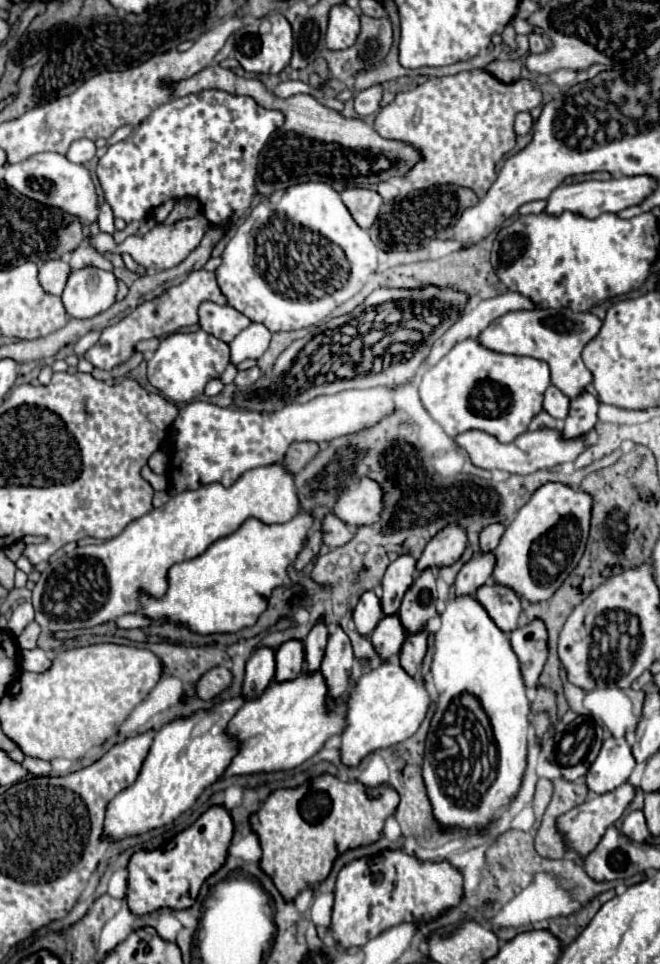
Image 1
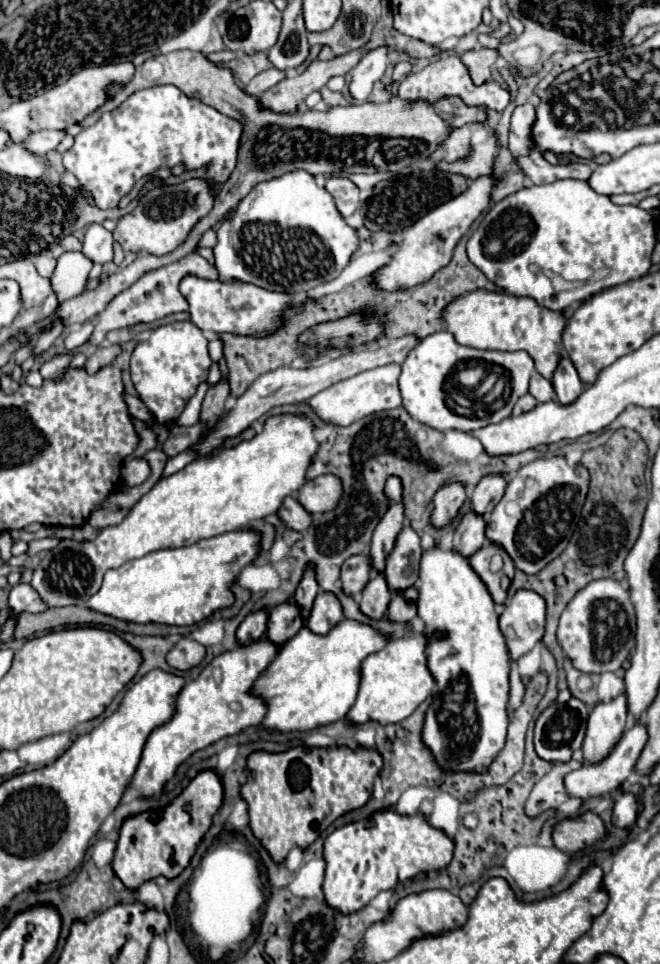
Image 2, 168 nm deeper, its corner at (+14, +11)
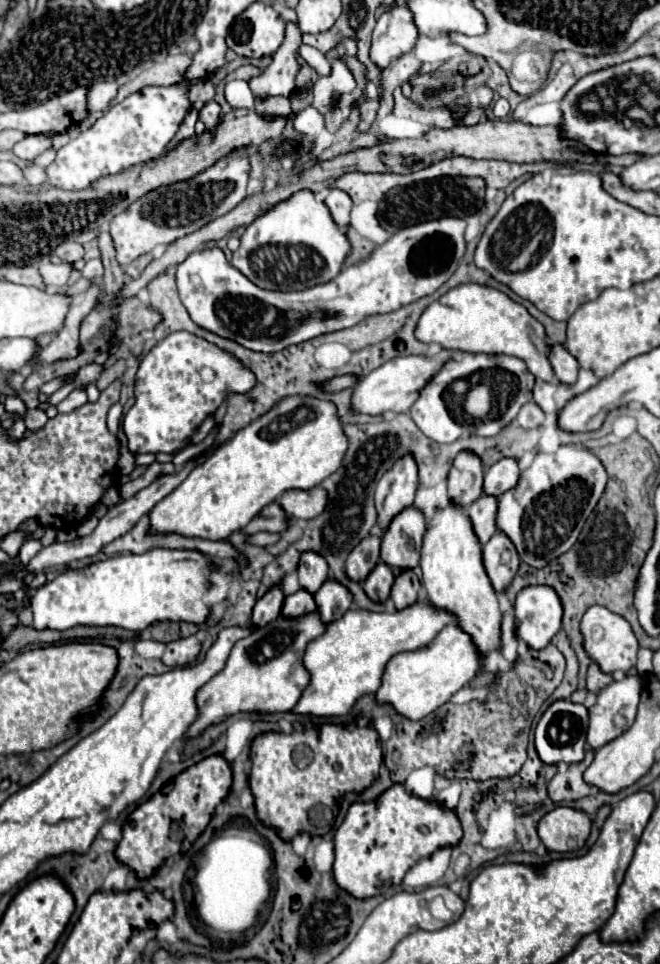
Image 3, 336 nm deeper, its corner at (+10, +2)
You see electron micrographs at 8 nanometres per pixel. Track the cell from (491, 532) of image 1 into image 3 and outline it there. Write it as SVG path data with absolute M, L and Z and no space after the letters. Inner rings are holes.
M502 457L500 461L486 469L484 493L500 497L504 491L512 489L518 483L518 477L520 477L518 461L514 457Z

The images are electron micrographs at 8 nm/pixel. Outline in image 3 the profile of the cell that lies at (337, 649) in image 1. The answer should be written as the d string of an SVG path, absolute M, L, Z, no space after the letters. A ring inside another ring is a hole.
M332 579L324 581L324 585L314 593L314 599L324 623L340 619L352 607L352 593L340 581Z

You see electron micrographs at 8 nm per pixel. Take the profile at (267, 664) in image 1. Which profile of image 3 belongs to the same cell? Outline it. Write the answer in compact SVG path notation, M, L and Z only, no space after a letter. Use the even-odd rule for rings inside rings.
M276 583L256 601L254 611L252 611L252 619L250 619L252 625L260 627L260 625L266 625L266 623L274 621L282 611L282 603L284 603L282 583Z

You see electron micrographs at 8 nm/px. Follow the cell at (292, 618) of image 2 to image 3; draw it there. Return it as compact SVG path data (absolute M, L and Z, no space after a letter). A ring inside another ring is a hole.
M300 589L300 591L296 591L296 593L286 597L284 607L282 607L282 615L284 617L300 617L300 615L310 613L314 609L316 609L314 595L308 593L306 589Z

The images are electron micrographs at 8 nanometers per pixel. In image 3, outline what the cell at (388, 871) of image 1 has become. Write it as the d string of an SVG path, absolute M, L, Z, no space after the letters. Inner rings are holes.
M402 783L388 787L376 801L352 803L342 825L334 833L334 879L354 897L372 897L384 893L390 881L402 883L406 871L438 847L456 845L462 839L462 827L452 809L436 801L416 797Z

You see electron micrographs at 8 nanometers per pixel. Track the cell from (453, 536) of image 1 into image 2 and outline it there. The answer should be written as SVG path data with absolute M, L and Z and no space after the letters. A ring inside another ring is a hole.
M448 484L448 486L440 488L432 500L432 510L430 510L428 522L436 530L446 528L448 524L452 524L456 520L464 500L466 500L466 494L464 494L462 484Z

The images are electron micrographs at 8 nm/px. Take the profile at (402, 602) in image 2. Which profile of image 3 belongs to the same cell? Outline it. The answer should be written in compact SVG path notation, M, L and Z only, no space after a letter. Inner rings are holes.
M404 569L396 575L392 591L390 591L390 599L394 601L396 609L404 609L408 605L412 605L418 597L418 589L420 589L420 579L416 575L414 569Z

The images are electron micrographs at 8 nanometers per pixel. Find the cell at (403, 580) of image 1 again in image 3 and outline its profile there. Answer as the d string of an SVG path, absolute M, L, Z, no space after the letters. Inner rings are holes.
M412 453L400 457L392 469L388 469L376 485L376 511L382 529L388 521L400 513L404 507L414 503L414 493L418 487L418 465Z

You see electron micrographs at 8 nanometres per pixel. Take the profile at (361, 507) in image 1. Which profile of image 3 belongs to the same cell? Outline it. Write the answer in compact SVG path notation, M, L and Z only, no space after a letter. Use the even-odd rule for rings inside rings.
M312 487L308 491L290 489L278 499L278 505L284 509L286 515L296 519L314 519L326 507L328 495L322 487Z

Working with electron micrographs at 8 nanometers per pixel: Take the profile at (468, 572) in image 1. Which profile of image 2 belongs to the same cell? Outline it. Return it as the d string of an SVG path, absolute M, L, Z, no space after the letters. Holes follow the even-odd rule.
M468 512L466 516L462 516L462 520L454 532L452 550L464 558L470 558L472 552L478 552L486 544L484 528L486 528L486 524L484 524L482 516L478 516L474 512Z

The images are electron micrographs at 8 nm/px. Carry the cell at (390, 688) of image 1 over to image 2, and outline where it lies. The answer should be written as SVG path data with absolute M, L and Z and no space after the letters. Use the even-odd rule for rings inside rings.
M404 636L400 640L388 642L380 652L370 654L360 666L360 690L358 698L346 714L348 724L366 724L378 722L382 726L396 724L408 718L418 704L422 704L434 686L434 678L426 666L426 636L420 638Z

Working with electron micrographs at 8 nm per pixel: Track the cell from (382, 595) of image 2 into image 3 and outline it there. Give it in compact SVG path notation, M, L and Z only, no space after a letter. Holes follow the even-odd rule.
M378 561L376 567L370 571L370 575L362 581L362 587L370 599L386 601L390 595L392 583L394 583L394 569L390 565L384 565L382 561Z

